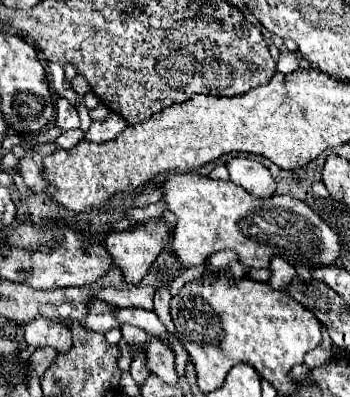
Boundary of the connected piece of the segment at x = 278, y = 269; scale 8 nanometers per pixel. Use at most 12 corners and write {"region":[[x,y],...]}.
{"region":[[272,259],[272,279],[274,289],[288,287],[296,275],[288,261]]}

